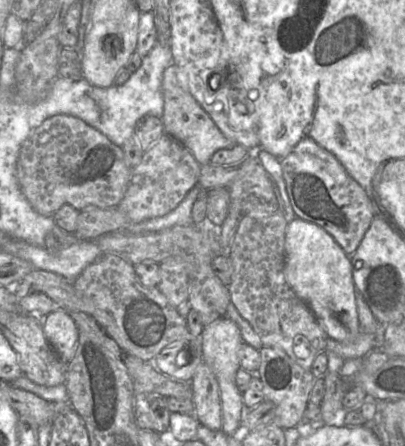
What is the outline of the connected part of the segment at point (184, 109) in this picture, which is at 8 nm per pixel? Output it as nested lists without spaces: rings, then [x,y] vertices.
[[[172,64],[163,72],[162,93],[164,99],[163,126],[164,133],[182,143],[200,165],[210,163],[212,155],[219,149],[233,147],[231,140],[226,138],[208,113],[195,98],[184,89],[177,78],[177,66]]]

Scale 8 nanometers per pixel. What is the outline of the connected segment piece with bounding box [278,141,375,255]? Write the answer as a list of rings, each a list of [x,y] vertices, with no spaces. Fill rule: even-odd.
[[[301,141],[278,159],[296,217],[323,228],[347,255],[352,255],[375,217],[369,195],[329,151],[314,141]]]

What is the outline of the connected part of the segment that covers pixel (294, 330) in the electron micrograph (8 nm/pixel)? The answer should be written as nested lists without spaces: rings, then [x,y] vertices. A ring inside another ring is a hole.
[[[279,213],[243,215],[229,250],[233,274],[228,289],[231,303],[251,325],[263,346],[280,348],[296,364],[310,370],[315,357],[326,351],[329,337],[285,280],[287,225],[284,215]]]

